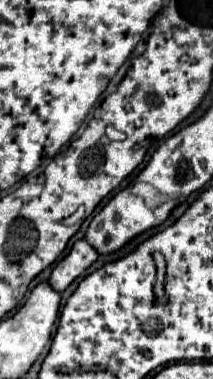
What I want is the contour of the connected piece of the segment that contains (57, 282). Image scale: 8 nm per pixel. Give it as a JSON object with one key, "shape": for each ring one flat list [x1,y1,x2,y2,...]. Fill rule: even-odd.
{"shape":[[80,239,74,243,74,247,70,249,70,253,64,257,64,261,60,261,52,275,50,275,50,287,58,293,64,293,64,289,76,279,80,277,94,261,98,259,98,253,86,243,86,239]]}

